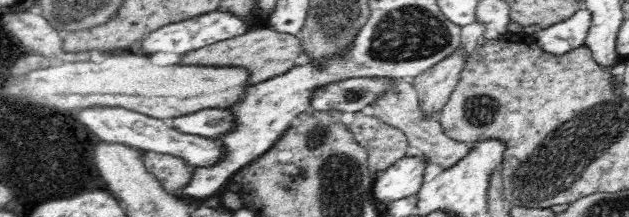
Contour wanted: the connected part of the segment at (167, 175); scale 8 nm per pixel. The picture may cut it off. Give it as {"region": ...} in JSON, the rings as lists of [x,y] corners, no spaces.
{"region":[[[142,151],[141,158],[145,168],[159,181],[163,188],[171,194],[178,194],[194,175],[183,158],[171,154],[154,151]]]}

